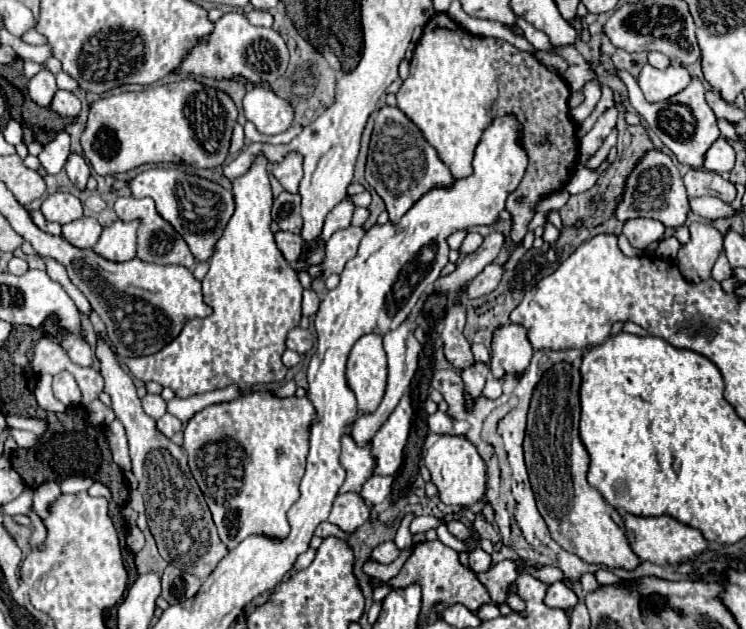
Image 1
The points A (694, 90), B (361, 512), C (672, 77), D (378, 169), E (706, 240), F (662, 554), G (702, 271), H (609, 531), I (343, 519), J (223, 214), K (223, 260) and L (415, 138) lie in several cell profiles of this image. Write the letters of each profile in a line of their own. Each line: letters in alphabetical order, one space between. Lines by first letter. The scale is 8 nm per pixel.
A
B I
C
D L
E G
F
H
J
K

